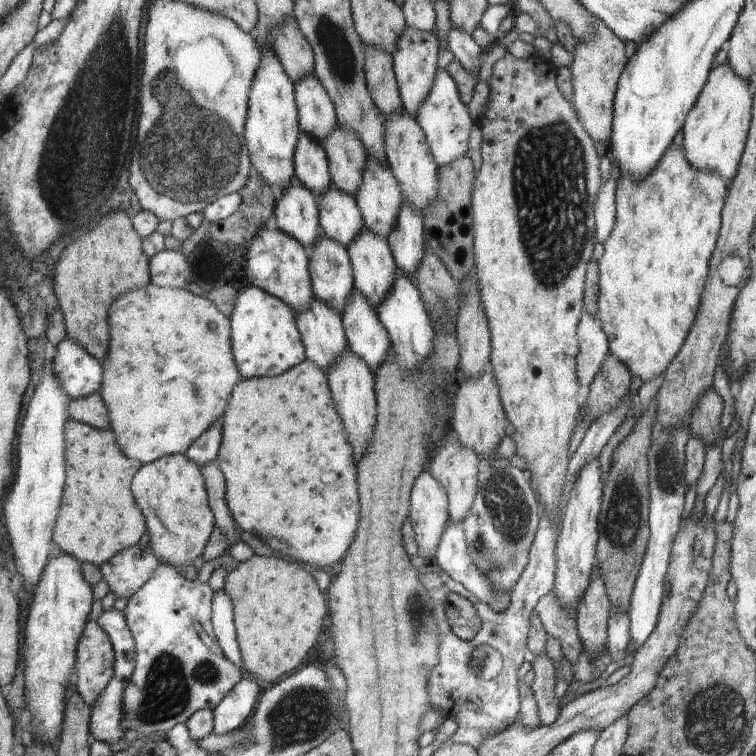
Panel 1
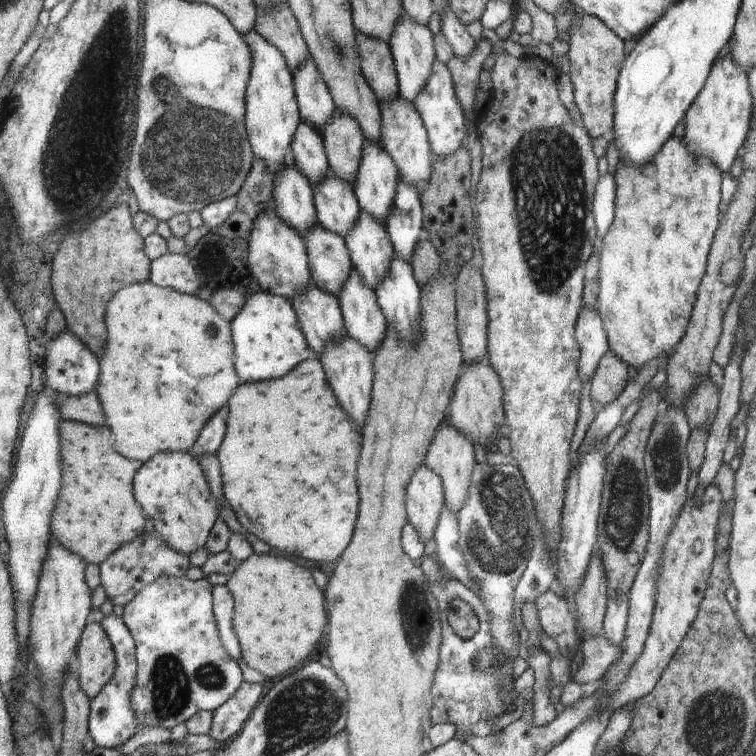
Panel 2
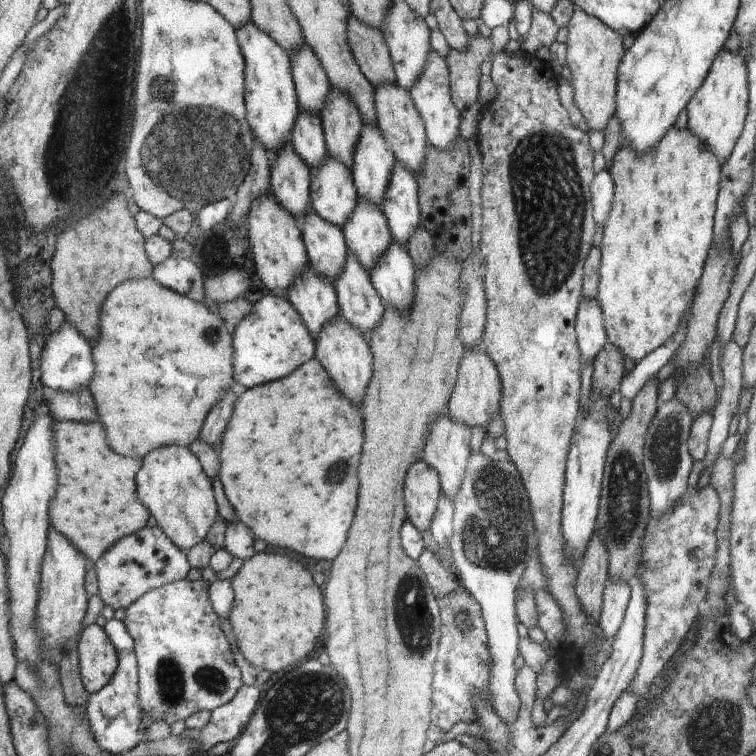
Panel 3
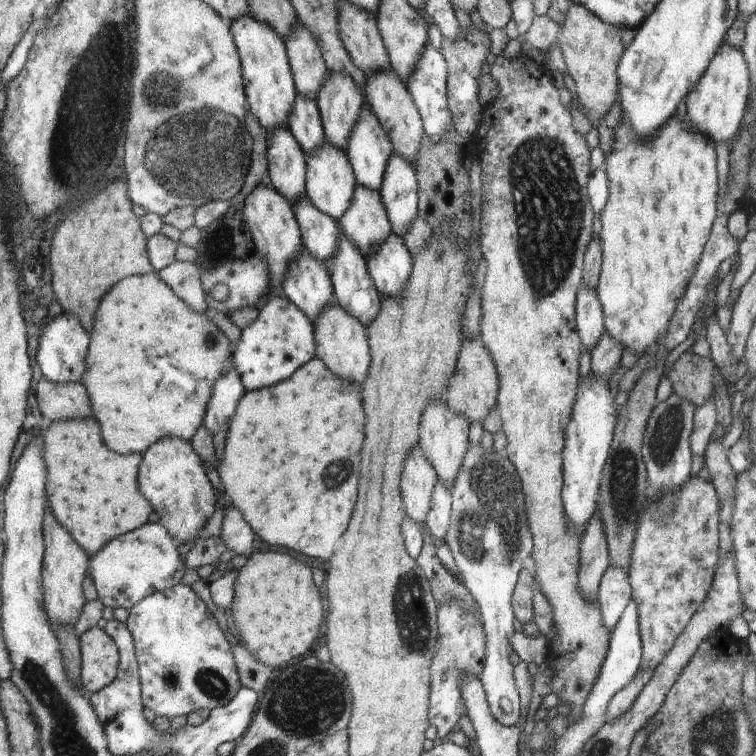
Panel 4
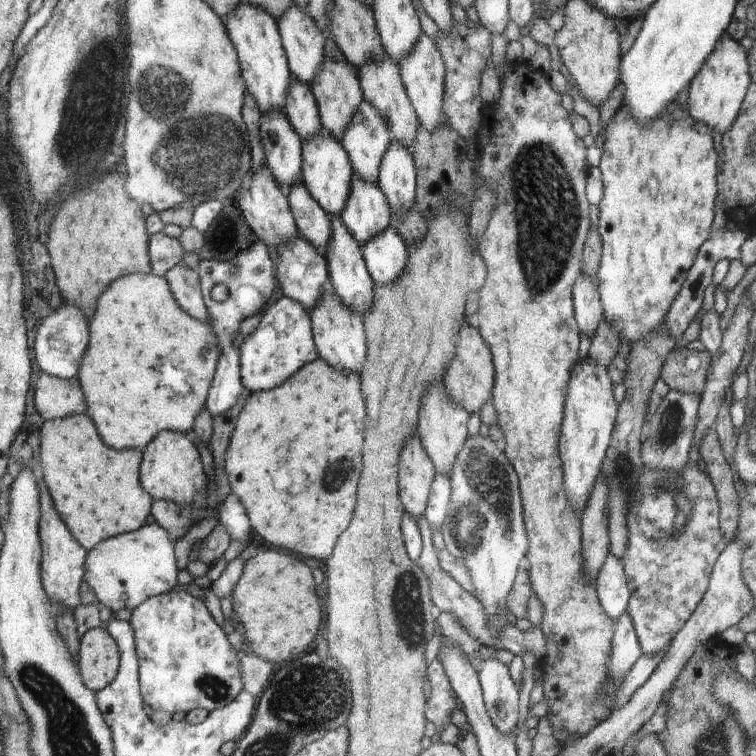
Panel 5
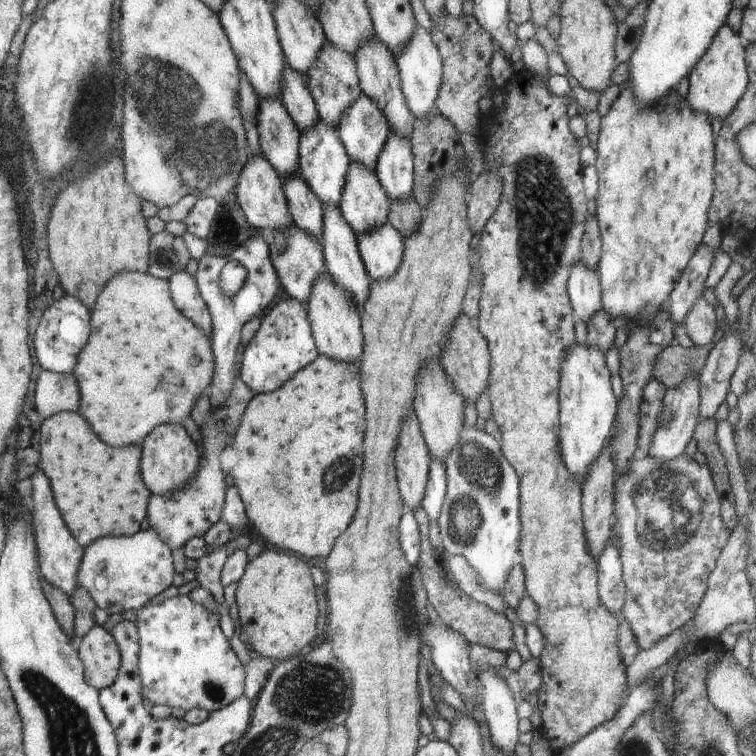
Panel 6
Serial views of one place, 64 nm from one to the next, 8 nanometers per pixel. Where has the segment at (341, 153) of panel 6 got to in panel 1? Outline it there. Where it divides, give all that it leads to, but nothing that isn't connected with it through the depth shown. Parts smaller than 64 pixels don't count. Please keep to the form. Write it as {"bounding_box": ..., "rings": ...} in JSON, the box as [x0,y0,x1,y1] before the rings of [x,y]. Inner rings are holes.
{"bounding_box":[314,186,366,249],"rings":[[[330,186],[324,194],[314,195],[319,205],[322,233],[348,249],[366,225],[358,201],[336,186]]]}

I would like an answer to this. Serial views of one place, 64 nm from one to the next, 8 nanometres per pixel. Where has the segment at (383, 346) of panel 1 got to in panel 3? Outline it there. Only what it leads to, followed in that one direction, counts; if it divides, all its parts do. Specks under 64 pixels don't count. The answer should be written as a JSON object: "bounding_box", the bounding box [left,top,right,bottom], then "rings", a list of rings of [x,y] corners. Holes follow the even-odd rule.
{"bounding_box":[334,249,386,338],"rings":[[[348,249],[342,274],[336,278],[334,288],[344,320],[352,324],[352,328],[358,328],[366,338],[378,328],[386,311],[371,279],[364,264],[360,264],[360,260]]]}

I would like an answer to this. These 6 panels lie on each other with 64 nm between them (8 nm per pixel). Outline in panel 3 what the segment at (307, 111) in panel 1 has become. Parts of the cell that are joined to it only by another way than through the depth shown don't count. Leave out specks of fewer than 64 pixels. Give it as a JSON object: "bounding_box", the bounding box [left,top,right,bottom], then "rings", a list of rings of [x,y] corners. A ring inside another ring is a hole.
{"bounding_box":[290,39,331,113],"rings":[[[305,39],[290,57],[300,108],[320,113],[328,100],[331,84],[318,56]]]}

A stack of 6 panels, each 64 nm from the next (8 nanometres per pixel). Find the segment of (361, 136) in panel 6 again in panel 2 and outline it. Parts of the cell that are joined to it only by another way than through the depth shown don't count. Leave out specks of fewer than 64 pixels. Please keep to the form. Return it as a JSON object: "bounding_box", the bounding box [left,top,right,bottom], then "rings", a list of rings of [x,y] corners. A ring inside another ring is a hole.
{"bounding_box":[354,142,399,222],"rings":[[[369,142],[368,156],[364,156],[364,172],[360,172],[360,184],[354,184],[363,212],[372,218],[385,222],[392,210],[399,172],[390,154],[384,150],[382,142]]]}

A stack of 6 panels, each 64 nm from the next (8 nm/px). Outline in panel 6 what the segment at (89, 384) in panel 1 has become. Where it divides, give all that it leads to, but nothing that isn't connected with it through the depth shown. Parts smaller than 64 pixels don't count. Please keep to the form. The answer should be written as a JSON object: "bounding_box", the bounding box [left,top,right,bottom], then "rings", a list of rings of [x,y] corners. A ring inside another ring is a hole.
{"bounding_box":[33,296,91,374],"rings":[[[72,296],[59,297],[44,310],[34,334],[33,344],[40,366],[44,370],[58,374],[71,374],[72,370],[76,368],[82,348],[88,344],[90,338],[91,313],[76,298],[72,298]]]}

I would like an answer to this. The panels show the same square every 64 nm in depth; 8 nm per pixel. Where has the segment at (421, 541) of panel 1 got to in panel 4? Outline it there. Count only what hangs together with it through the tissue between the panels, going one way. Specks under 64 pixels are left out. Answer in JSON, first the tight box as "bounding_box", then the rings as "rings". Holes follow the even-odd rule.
{"bounding_box":[402,444,438,527],"rings":[[[416,444],[404,462],[402,485],[408,518],[421,527],[424,527],[432,508],[432,494],[438,482],[435,467],[421,452],[419,444]]]}

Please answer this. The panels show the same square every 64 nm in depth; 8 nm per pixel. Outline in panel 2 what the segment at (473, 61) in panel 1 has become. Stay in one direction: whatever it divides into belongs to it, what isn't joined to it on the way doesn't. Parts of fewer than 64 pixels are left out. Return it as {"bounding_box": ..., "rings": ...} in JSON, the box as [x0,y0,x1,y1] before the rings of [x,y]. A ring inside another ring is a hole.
{"bounding_box":[440,6,478,58],"rings":[[[446,6],[444,14],[440,16],[440,30],[452,47],[453,54],[466,58],[475,53],[478,43],[468,34],[468,29],[456,18],[450,6]]]}

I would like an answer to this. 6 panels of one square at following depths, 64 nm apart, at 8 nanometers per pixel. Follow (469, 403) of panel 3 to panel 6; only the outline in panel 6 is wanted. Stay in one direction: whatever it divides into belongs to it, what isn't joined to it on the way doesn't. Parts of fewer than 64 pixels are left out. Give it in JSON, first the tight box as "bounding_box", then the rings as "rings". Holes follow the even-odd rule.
{"bounding_box":[439,313,491,403],"rings":[[[461,313],[456,318],[454,326],[450,328],[446,346],[444,346],[442,354],[440,354],[439,363],[444,372],[447,373],[448,380],[452,380],[452,384],[456,386],[456,392],[469,402],[474,403],[488,388],[488,376],[490,376],[491,372],[488,344],[486,344],[484,335],[479,331],[472,318],[468,318],[466,314]]]}

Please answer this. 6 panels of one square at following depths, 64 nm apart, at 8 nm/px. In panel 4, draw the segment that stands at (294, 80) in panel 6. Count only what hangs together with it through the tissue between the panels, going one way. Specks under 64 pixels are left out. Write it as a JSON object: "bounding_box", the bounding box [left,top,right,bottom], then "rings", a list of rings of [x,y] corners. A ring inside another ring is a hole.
{"bounding_box":[287,94,326,154],"rings":[[[296,94],[287,126],[305,154],[318,150],[318,146],[326,141],[317,102],[310,96]]]}

